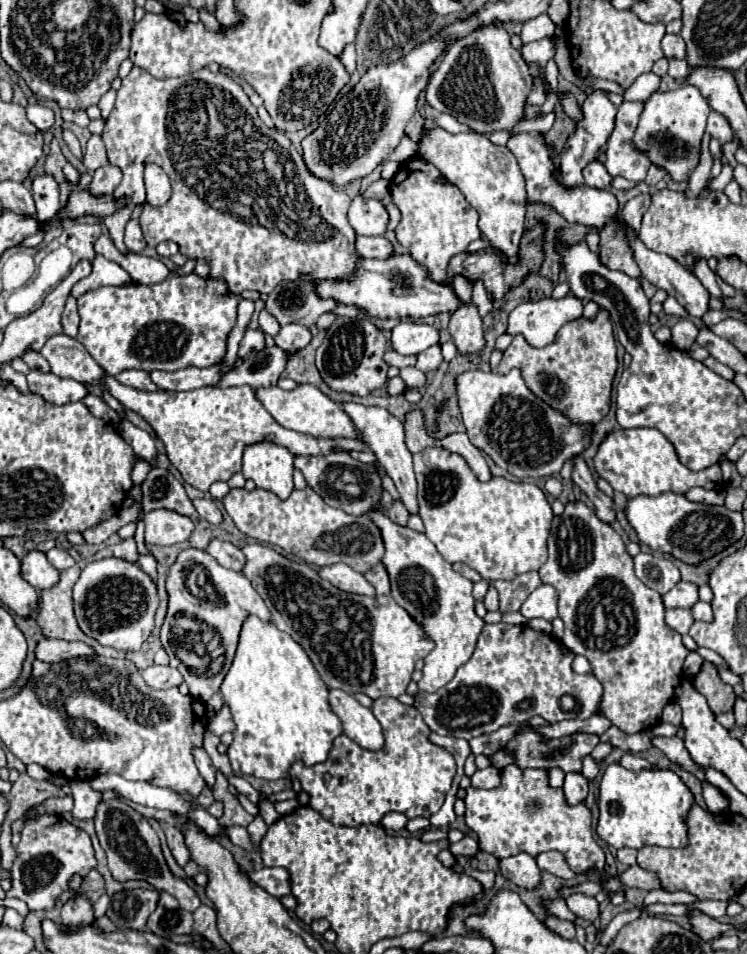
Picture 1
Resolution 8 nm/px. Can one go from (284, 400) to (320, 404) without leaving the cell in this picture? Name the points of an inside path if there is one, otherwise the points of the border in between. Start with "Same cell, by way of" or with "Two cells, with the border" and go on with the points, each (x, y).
Same cell, by way of (303, 398)

